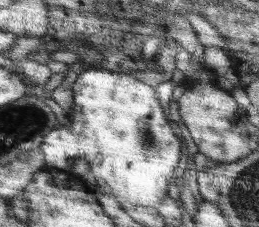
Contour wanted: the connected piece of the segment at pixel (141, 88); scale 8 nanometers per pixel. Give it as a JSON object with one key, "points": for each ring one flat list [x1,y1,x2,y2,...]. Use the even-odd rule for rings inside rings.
{"points":[[95,68,77,75,73,83,74,107,69,113,71,124,58,125,47,133,39,148,48,160,47,167,68,170,77,157,85,155,97,185,105,194,111,194,119,203,127,201,141,207,156,208,165,196,169,196,168,185,184,147,175,125,165,115,155,89,131,74,111,72,108,69,97,71]]}

